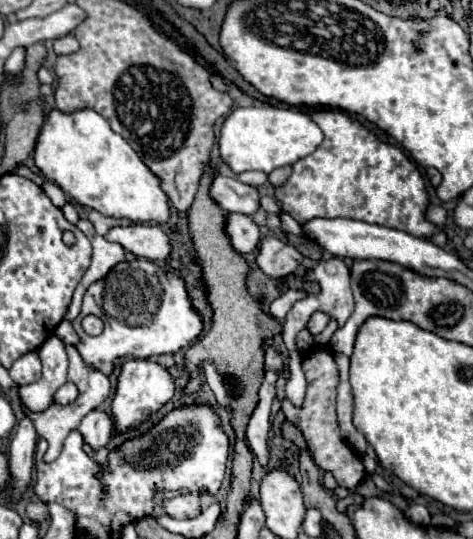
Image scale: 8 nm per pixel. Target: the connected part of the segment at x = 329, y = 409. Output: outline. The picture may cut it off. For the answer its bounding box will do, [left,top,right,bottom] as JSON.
[281,348,365,486]

